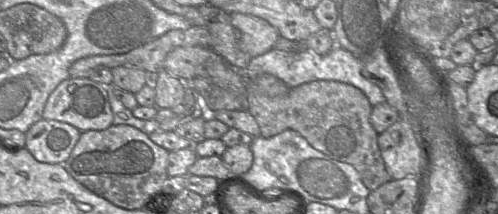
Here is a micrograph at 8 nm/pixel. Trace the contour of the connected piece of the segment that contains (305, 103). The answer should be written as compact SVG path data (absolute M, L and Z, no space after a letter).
M246 73L245 87L249 113L256 119L262 137L294 130L316 150L352 165L370 191L392 180L381 156L378 133L370 121L373 106L358 88L338 81L317 80L291 88L284 96L270 97L259 93Z

